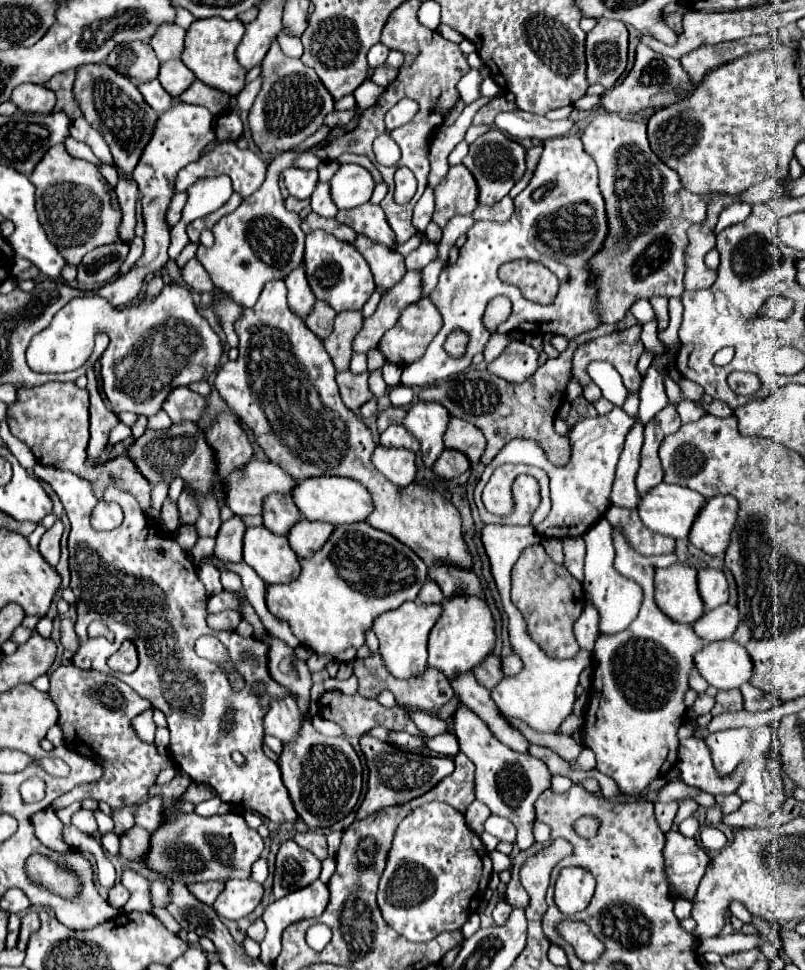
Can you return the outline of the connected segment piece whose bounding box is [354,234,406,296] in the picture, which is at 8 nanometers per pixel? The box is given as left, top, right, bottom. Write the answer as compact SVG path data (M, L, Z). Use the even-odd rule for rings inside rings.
M362 234L356 236L354 248L366 258L370 264L370 270L374 277L376 288L380 290L381 296L398 283L406 274L404 257Z

